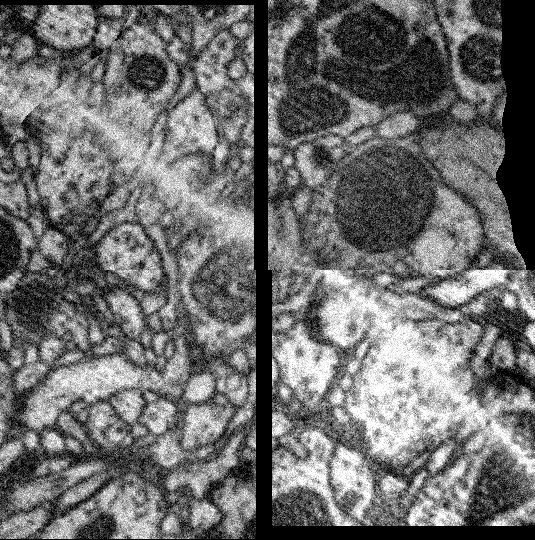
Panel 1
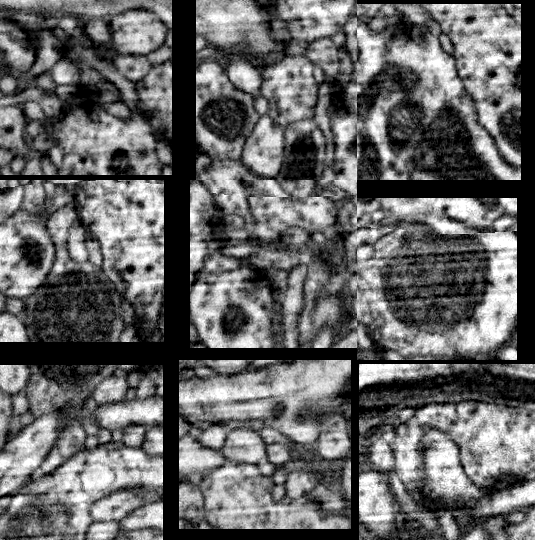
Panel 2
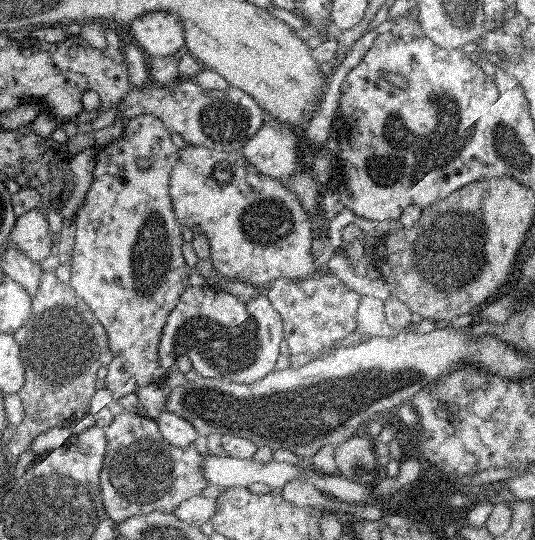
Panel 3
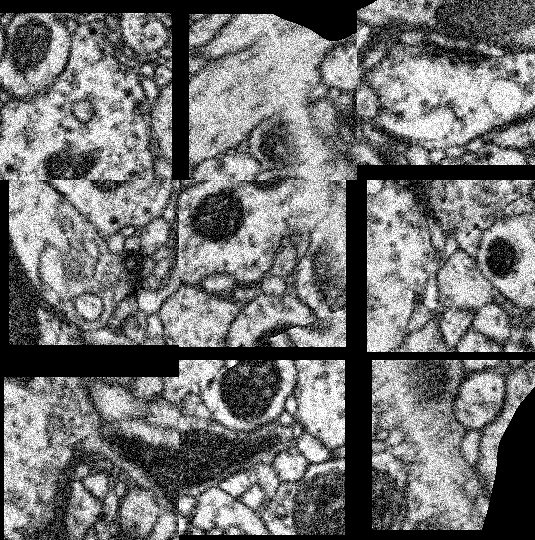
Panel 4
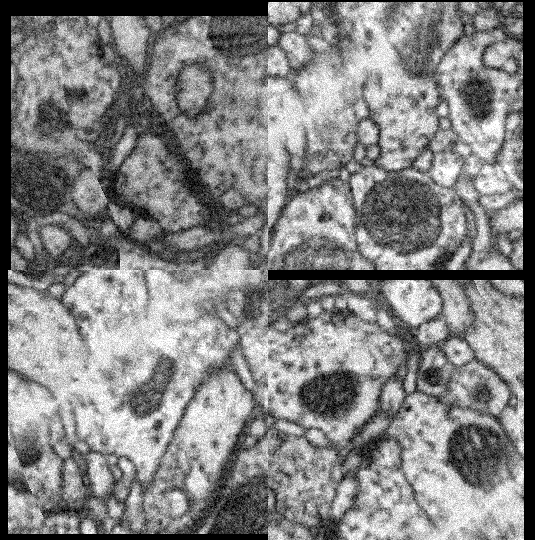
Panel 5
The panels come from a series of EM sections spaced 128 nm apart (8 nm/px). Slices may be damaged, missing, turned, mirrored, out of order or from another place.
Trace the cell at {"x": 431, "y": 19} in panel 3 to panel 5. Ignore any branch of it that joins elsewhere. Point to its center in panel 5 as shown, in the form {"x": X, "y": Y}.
{"x": 184, "y": 279}

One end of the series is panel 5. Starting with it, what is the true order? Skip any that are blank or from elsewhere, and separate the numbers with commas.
5, 4, 3, 2, 1

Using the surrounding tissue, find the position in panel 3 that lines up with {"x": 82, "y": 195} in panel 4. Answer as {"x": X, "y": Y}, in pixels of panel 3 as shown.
{"x": 445, "y": 183}

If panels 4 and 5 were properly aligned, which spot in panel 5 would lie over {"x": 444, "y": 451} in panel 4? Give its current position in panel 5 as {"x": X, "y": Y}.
{"x": 313, "y": 148}

